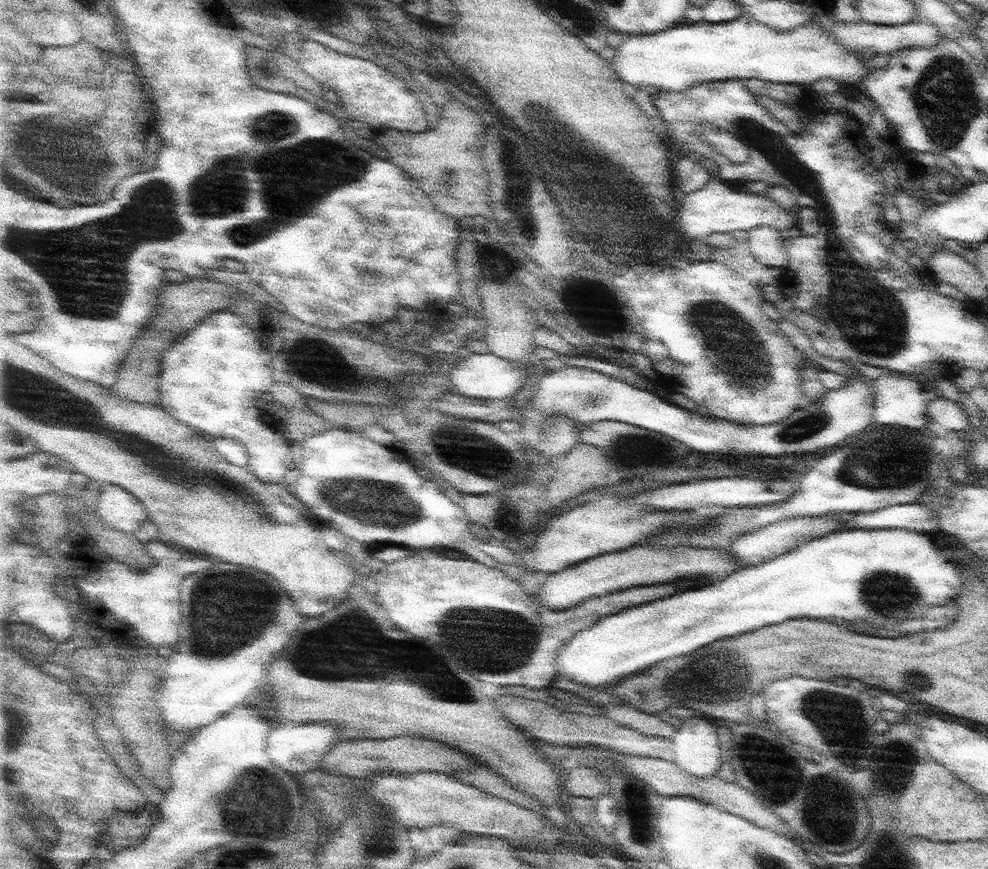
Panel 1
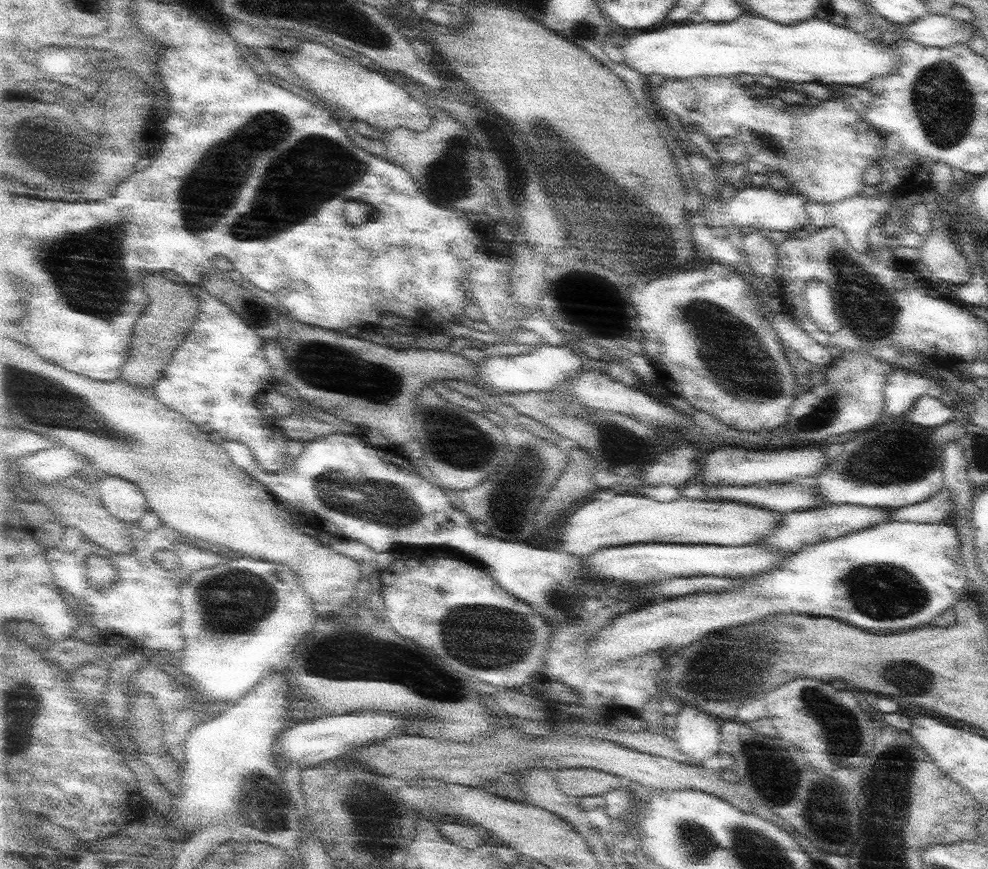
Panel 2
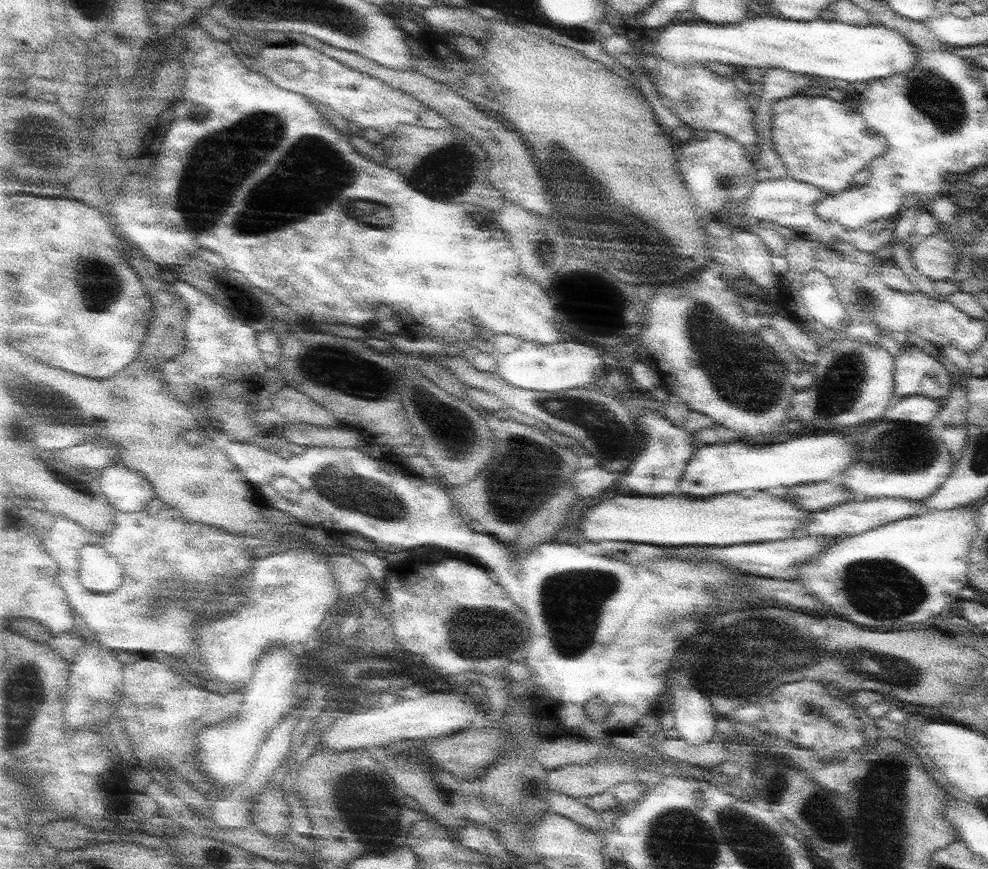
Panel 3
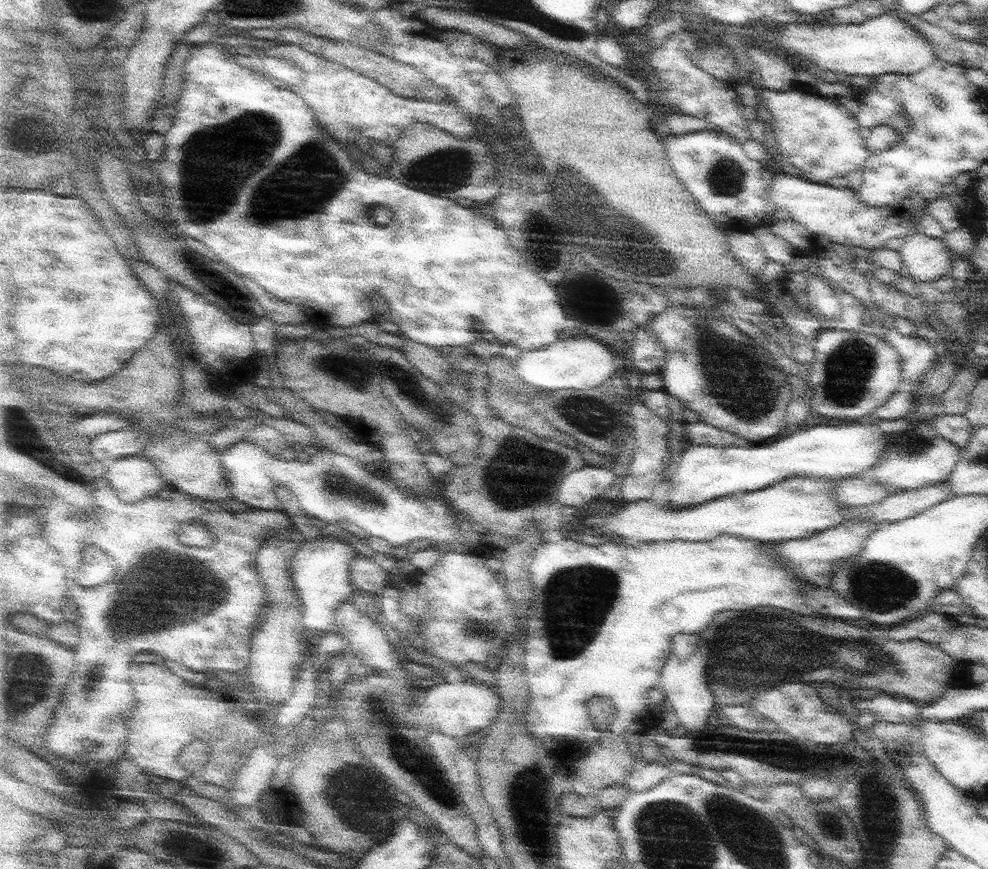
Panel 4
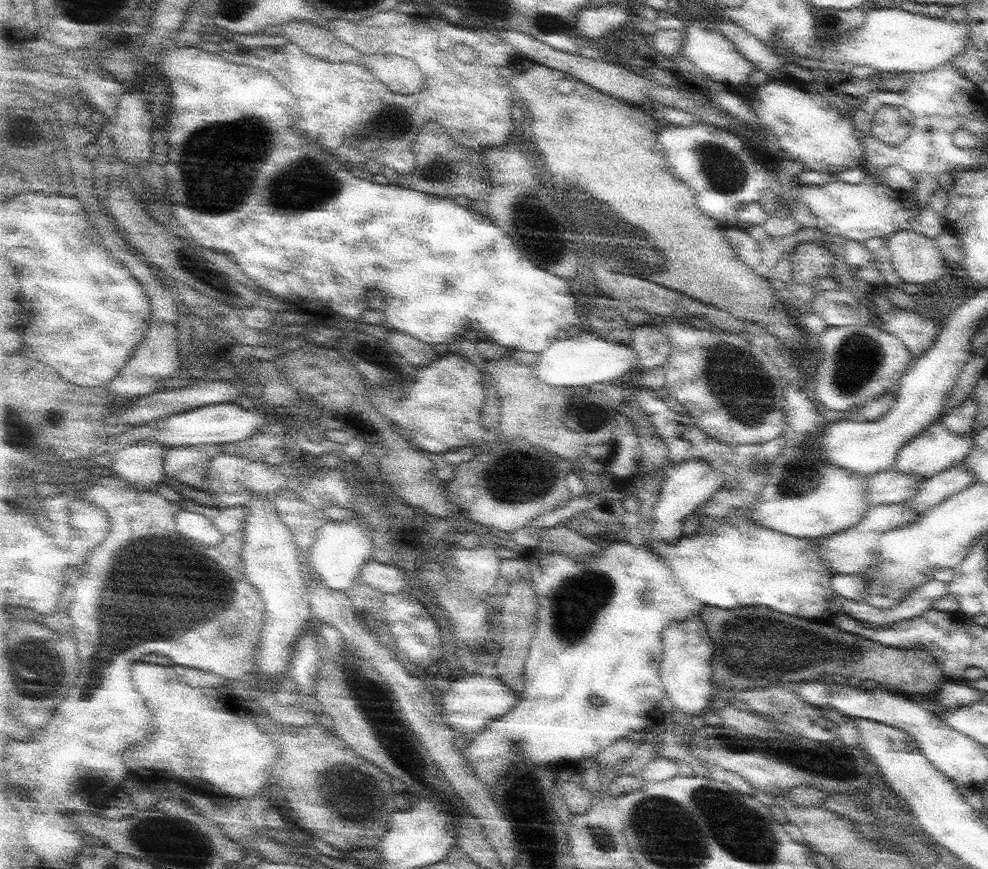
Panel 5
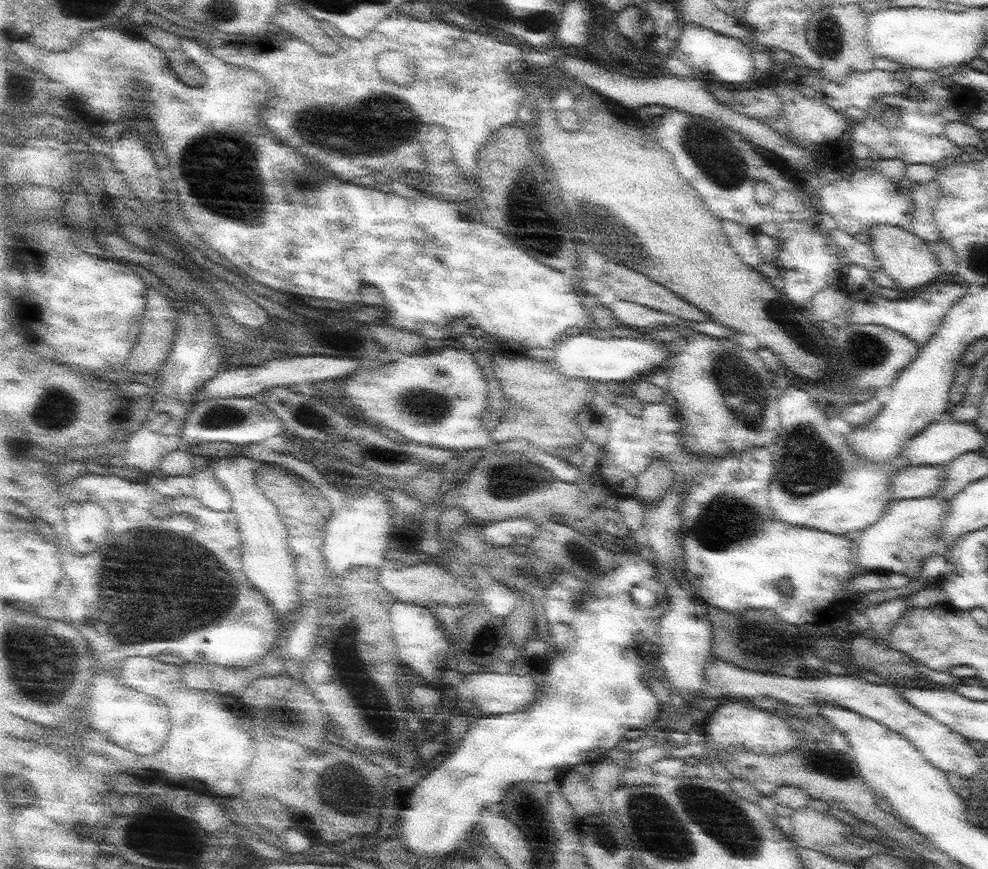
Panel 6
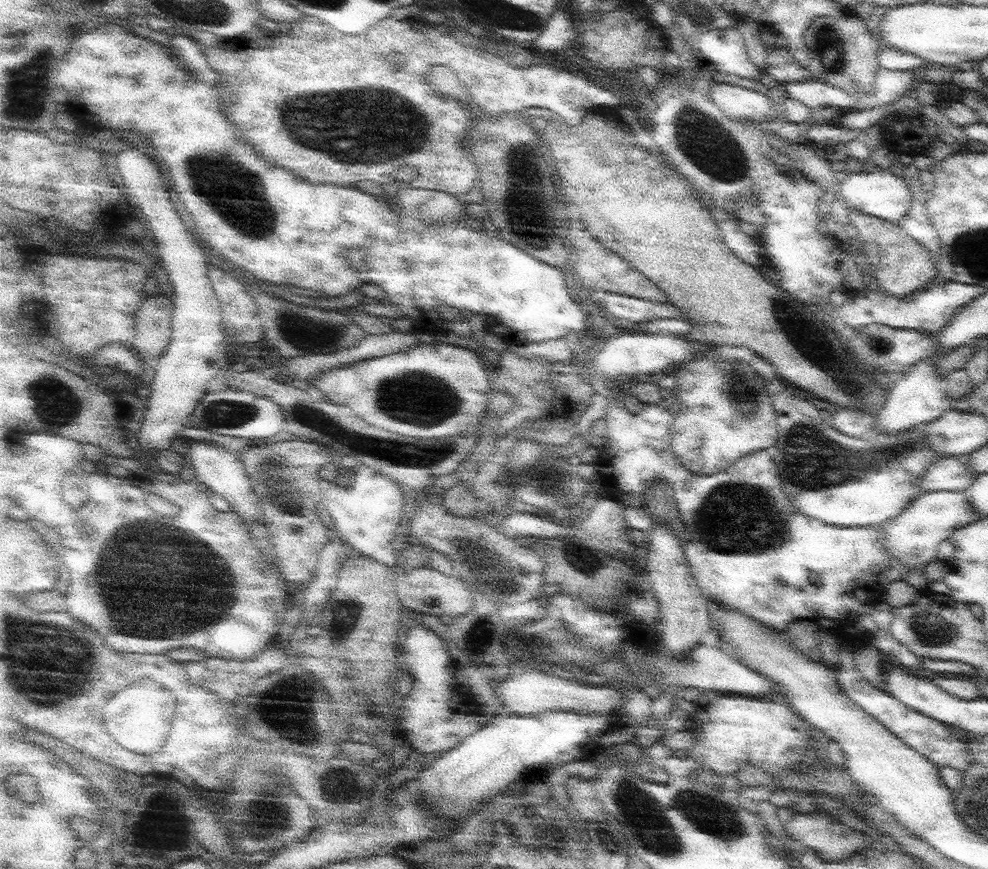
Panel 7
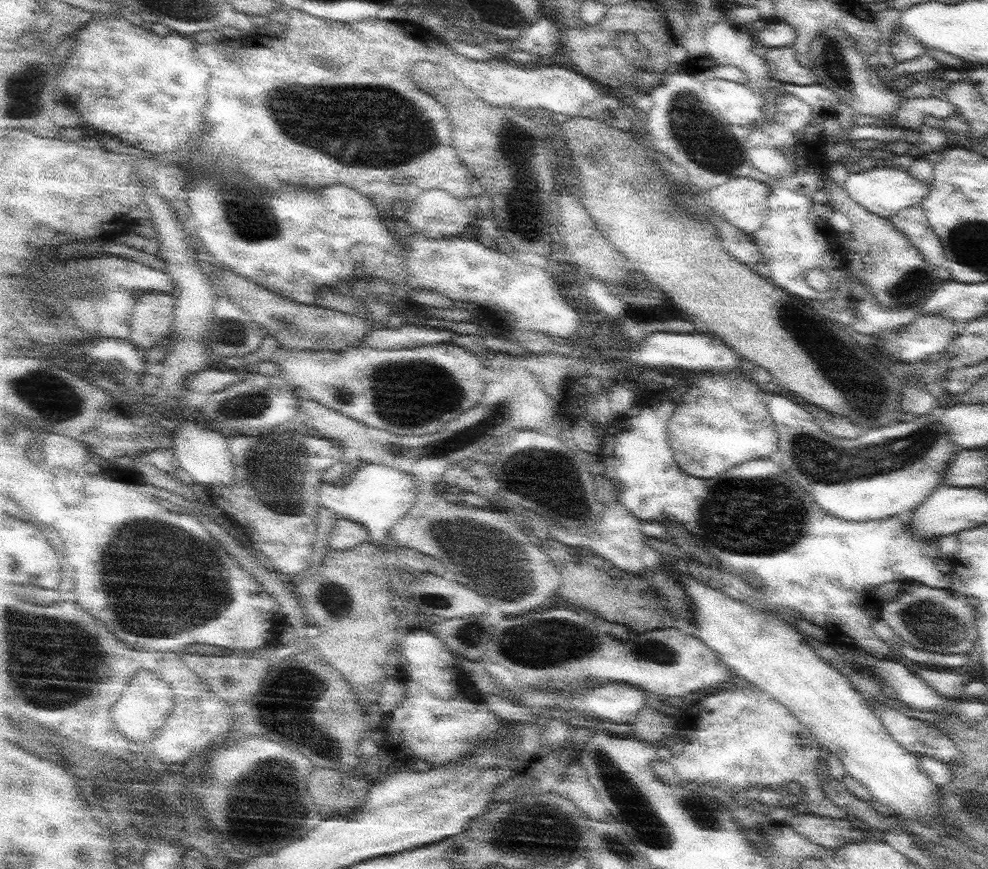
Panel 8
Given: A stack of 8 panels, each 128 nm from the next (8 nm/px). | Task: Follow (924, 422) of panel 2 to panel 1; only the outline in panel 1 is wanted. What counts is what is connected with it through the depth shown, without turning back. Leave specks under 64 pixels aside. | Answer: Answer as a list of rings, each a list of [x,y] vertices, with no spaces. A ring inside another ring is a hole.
[[[936,397],[928,404],[928,413],[930,413],[930,422],[937,422],[950,431],[966,433],[971,426],[968,412],[964,410],[964,404],[959,400]]]

